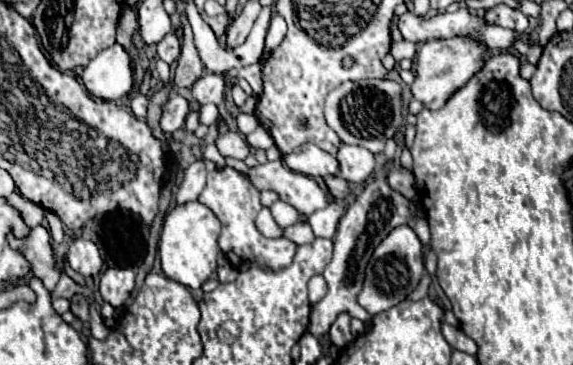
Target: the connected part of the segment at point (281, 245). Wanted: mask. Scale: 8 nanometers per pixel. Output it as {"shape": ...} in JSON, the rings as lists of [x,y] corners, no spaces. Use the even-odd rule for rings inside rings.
{"shape":[[[222,167],[216,171],[208,173],[208,183],[204,187],[204,191],[198,197],[200,203],[204,203],[206,207],[210,207],[216,217],[222,223],[222,235],[218,239],[220,249],[226,253],[226,257],[230,259],[230,263],[236,269],[246,269],[244,265],[262,265],[266,269],[284,269],[292,263],[294,255],[296,255],[296,247],[292,241],[286,241],[286,237],[278,237],[278,239],[268,239],[264,237],[256,225],[254,219],[258,215],[258,211],[262,209],[260,205],[260,191],[254,189],[254,185],[250,183],[250,179],[244,173],[238,173],[230,167]]]}

